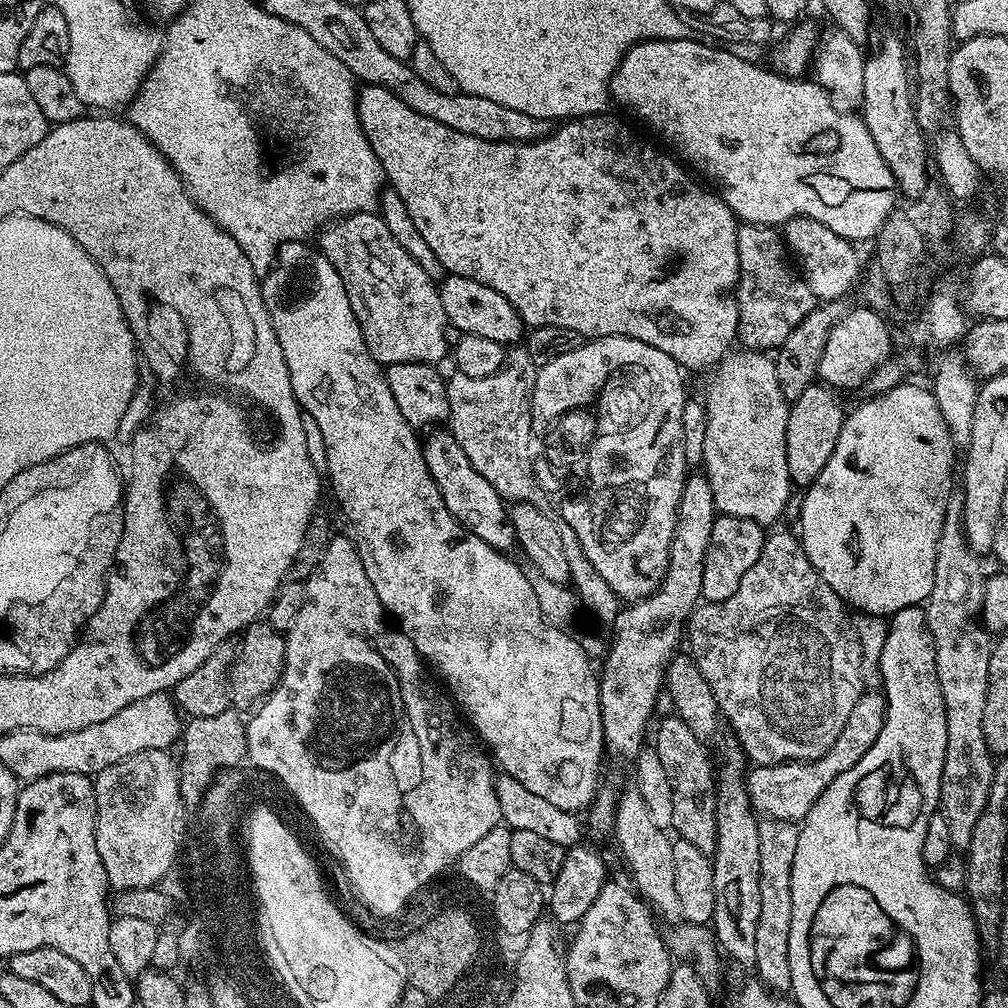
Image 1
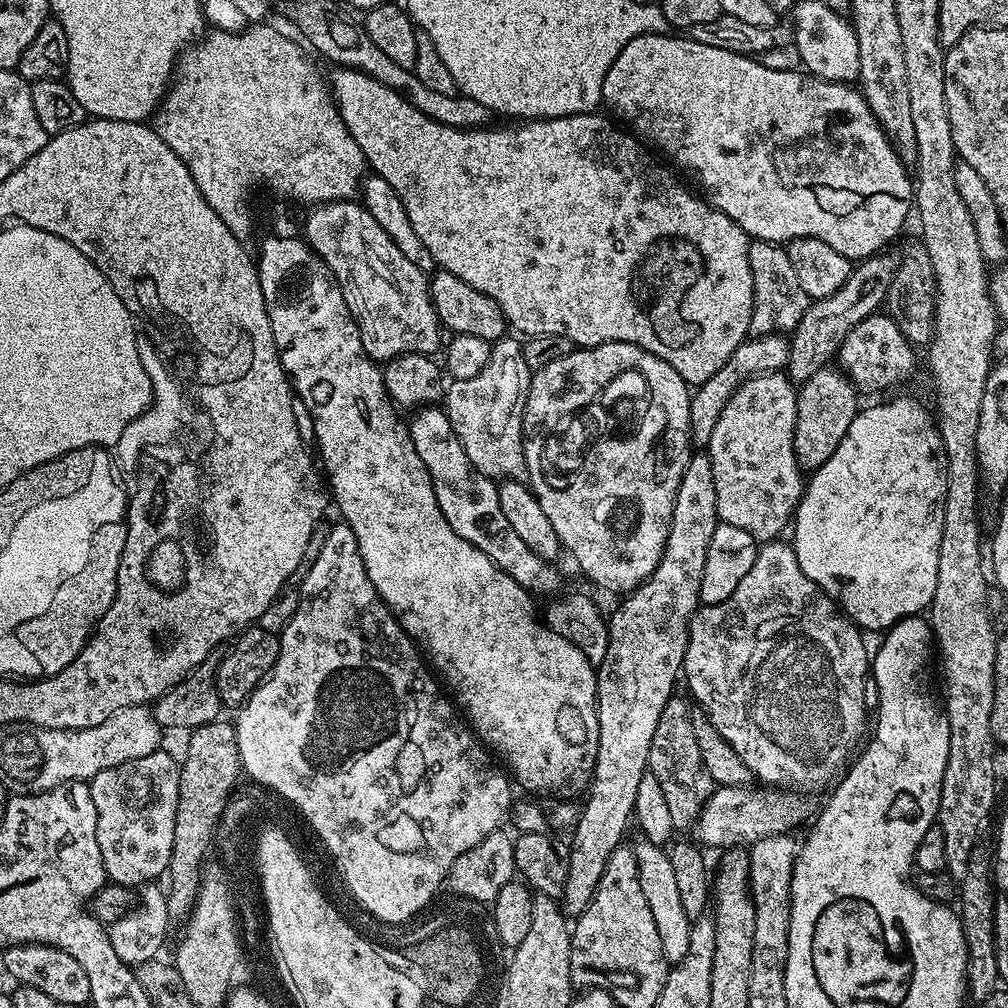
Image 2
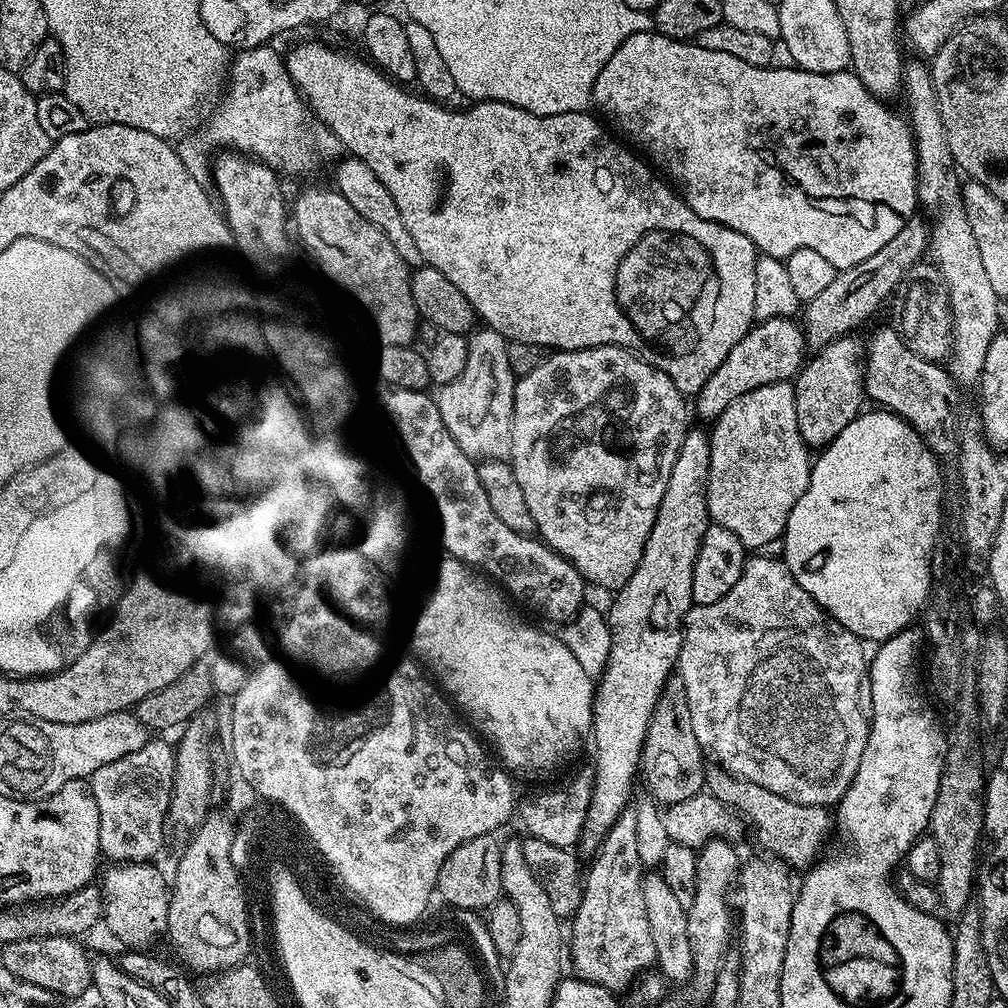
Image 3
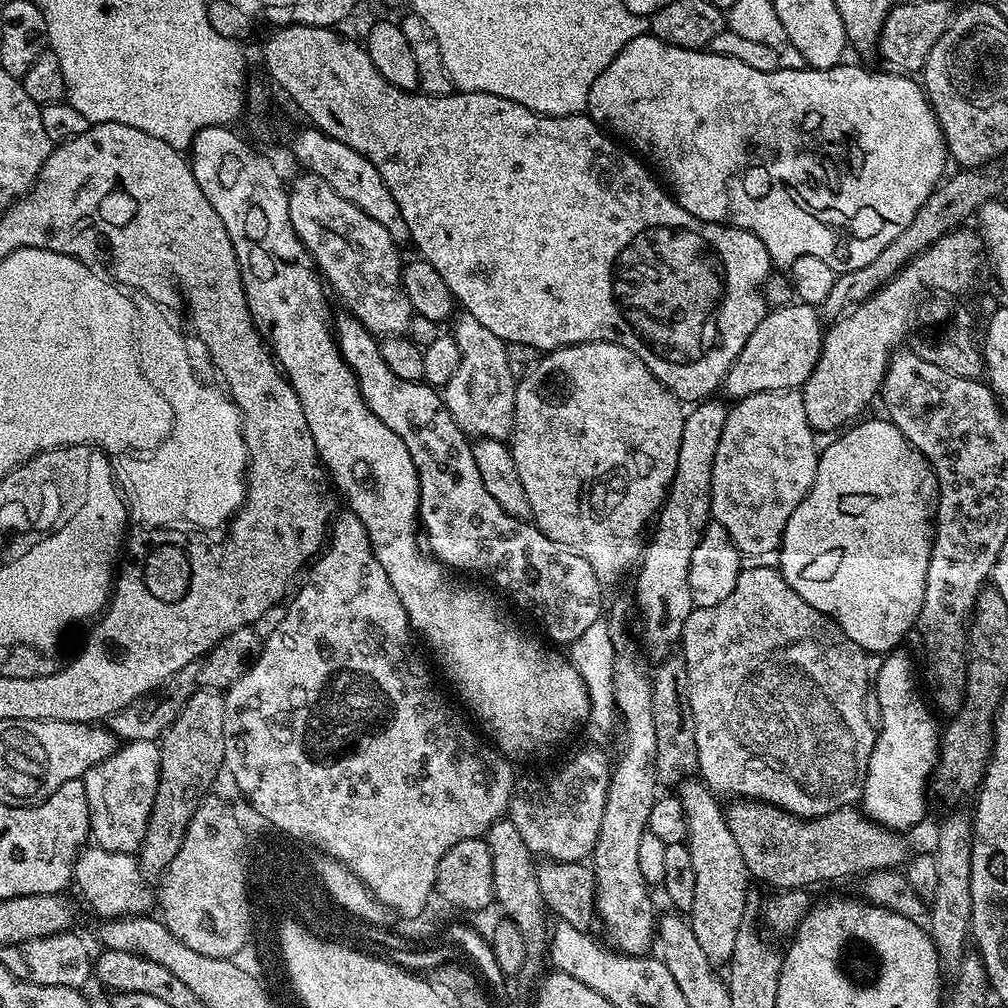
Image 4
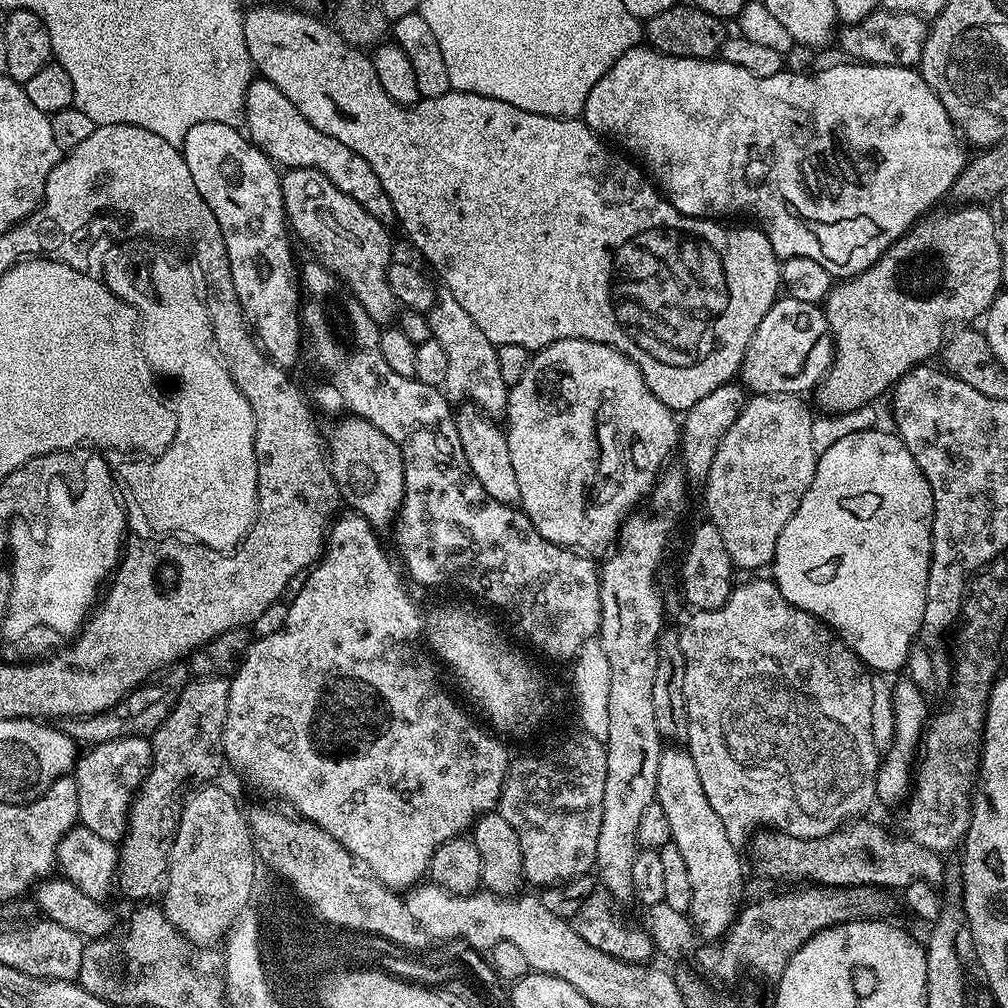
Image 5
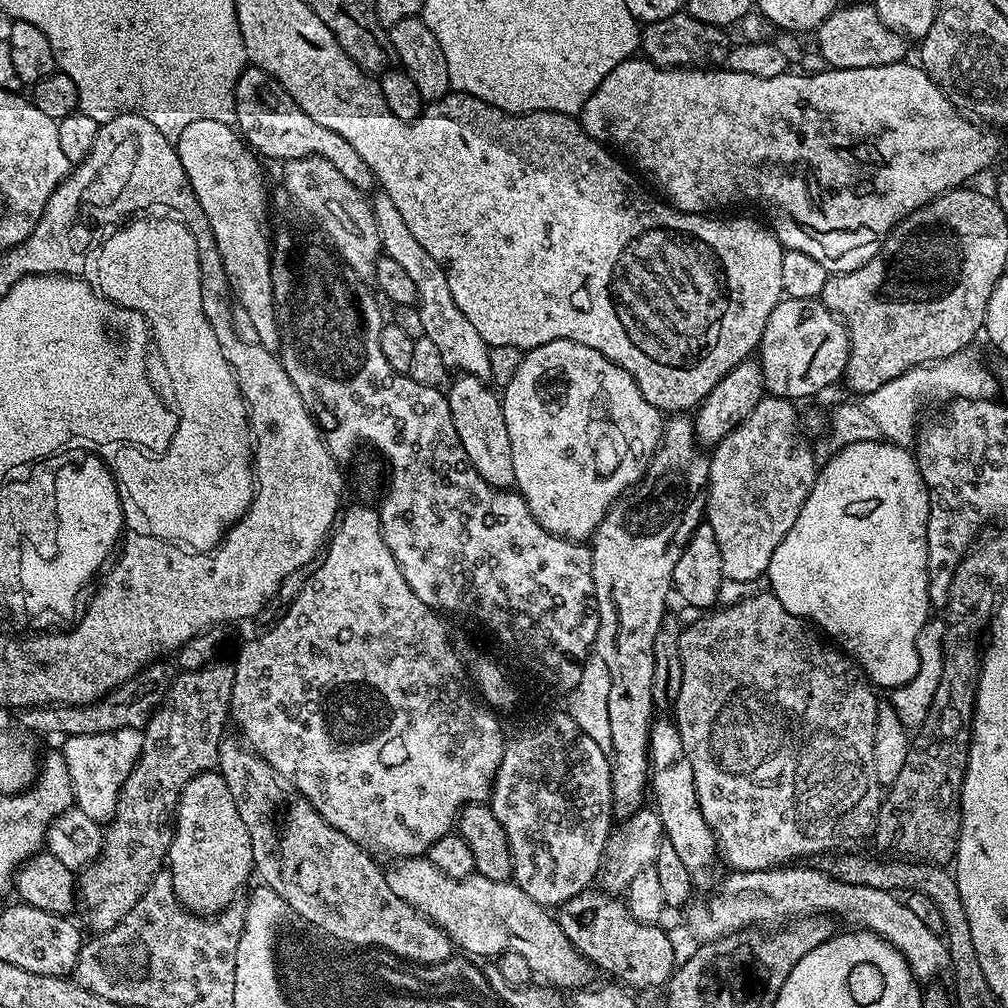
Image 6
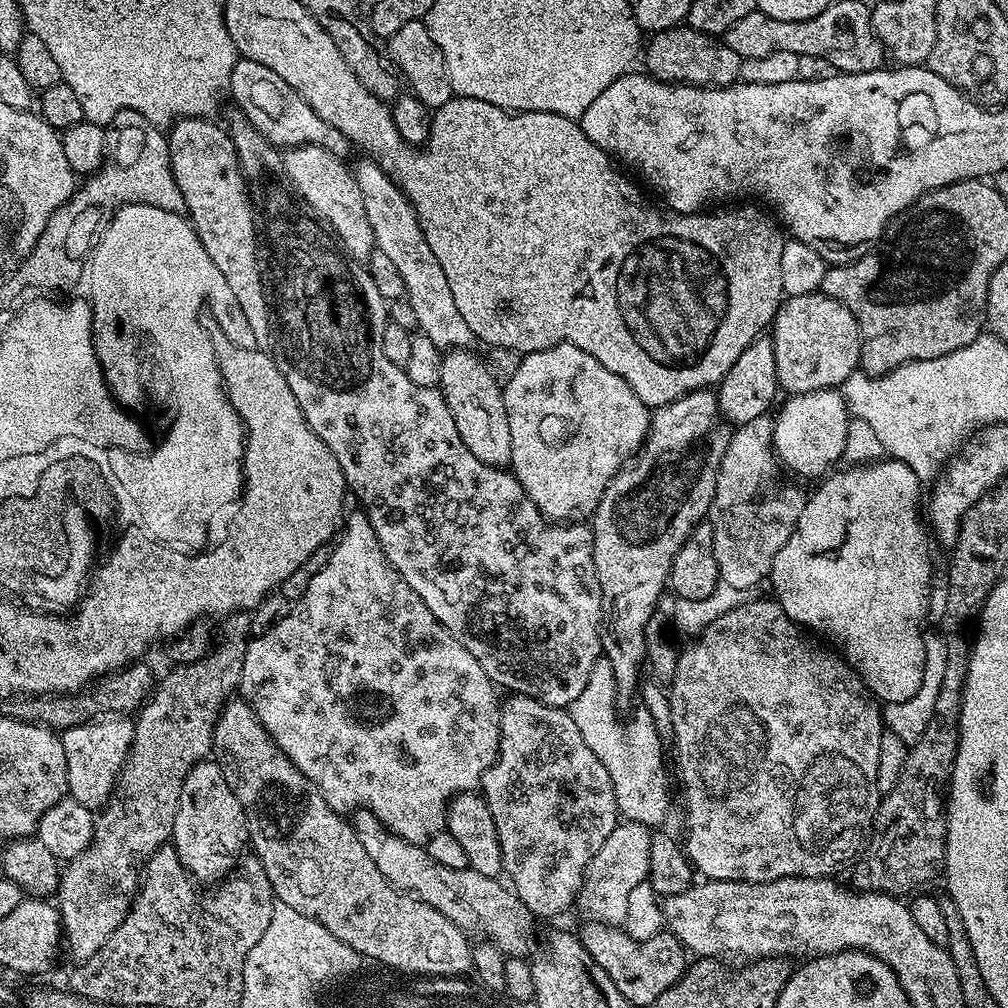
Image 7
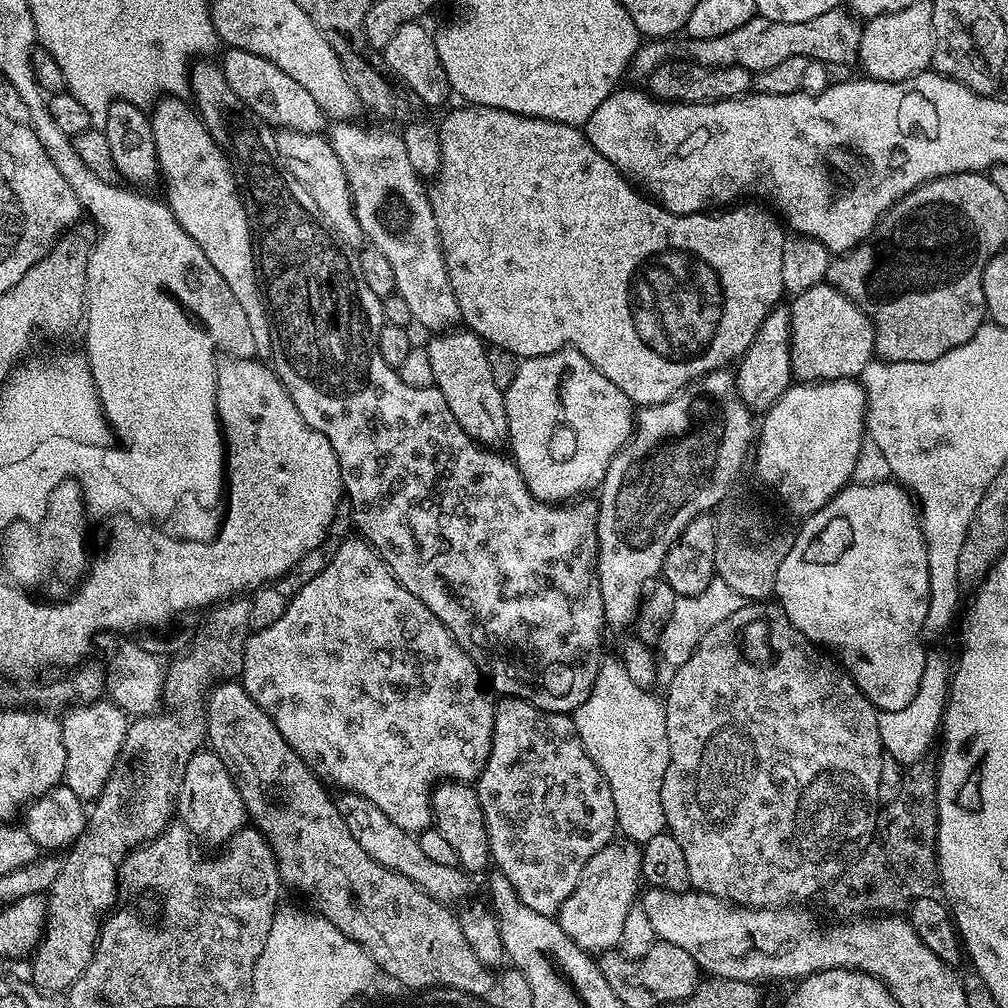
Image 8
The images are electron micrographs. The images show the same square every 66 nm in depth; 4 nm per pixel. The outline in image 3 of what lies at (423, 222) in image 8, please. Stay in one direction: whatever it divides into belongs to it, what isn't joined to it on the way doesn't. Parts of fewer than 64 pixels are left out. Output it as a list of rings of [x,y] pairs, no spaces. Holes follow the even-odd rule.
[[[487,326],[471,333],[468,342],[468,366],[460,377],[449,384],[439,385],[434,399],[446,428],[462,446],[462,450],[477,462],[489,460],[504,460],[512,454],[512,423],[514,422],[514,406],[516,405],[517,375],[512,370],[512,363],[508,357],[508,348],[502,334]]]

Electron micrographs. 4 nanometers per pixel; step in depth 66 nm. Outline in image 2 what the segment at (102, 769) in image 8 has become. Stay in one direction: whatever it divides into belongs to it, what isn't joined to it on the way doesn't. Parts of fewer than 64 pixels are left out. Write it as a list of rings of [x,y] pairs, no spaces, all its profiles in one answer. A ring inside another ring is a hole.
[[[157,750],[146,754],[146,758],[127,760],[122,762],[122,766],[110,766],[110,770],[102,770],[102,774],[90,781],[96,807],[98,850],[102,854],[105,877],[111,883],[142,886],[167,873],[174,846],[174,822],[180,797],[180,764],[177,757],[175,760],[164,751]]]

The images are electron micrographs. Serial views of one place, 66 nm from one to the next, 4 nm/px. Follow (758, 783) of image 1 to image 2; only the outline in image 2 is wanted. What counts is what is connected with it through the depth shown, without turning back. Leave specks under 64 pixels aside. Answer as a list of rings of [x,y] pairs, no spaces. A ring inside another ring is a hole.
[[[741,786],[717,787],[713,791],[694,821],[695,839],[701,845],[709,844],[715,850],[723,850],[729,846],[747,845],[764,836],[788,834],[808,814],[808,800],[796,793],[799,791],[781,790],[776,786],[760,786],[757,792],[747,790],[747,787]]]

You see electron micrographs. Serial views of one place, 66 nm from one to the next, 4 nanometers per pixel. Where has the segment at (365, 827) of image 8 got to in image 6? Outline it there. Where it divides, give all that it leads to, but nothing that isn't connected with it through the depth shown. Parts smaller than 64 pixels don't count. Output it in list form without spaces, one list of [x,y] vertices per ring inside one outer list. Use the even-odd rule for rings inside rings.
[[[400,858],[389,864],[392,865],[387,865],[384,877],[390,890],[394,890],[394,894],[398,894],[398,898],[402,898],[402,902],[410,902],[410,906],[418,909],[426,919],[433,920],[451,938],[453,945],[461,953],[472,958],[481,958],[480,956],[495,958],[504,952],[522,954],[522,958],[526,958],[526,962],[530,962],[530,970],[533,974],[539,979],[541,976],[544,979],[541,981],[560,990],[565,990],[564,988],[576,990],[591,981],[588,979],[591,978],[592,972],[594,973],[593,965],[588,963],[581,952],[576,951],[570,938],[566,938],[555,915],[549,909],[534,902],[511,879],[491,880],[475,874],[461,880],[450,878],[446,874],[442,874],[442,870],[438,870],[438,866],[434,866],[434,862],[430,862],[427,858]]]

